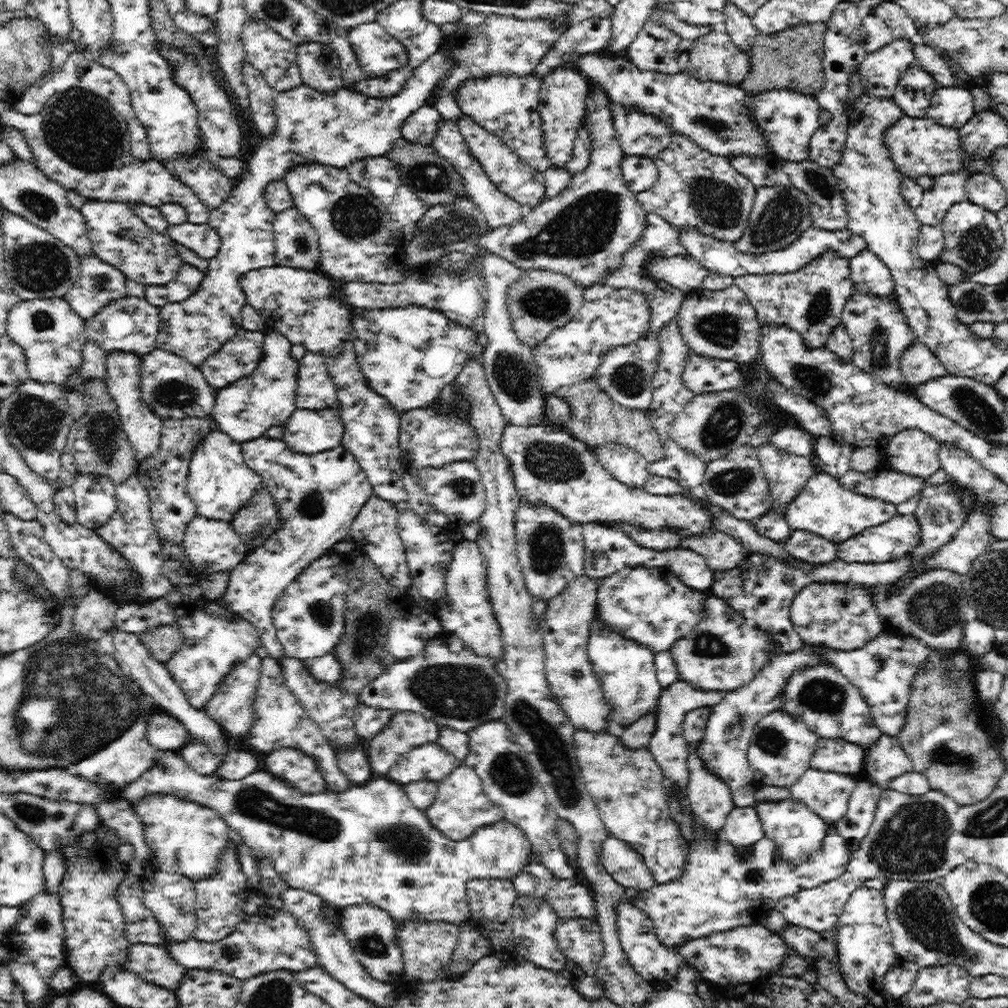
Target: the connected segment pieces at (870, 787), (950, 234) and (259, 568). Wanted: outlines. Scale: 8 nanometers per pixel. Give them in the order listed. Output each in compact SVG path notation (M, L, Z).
M859 778L856 789L850 796L847 813L832 823L836 832L844 837L850 852L856 850L869 833L882 792L880 787Z
M970 200L950 206L940 227L944 234L944 250L935 264L952 264L962 269L962 273L974 275L989 268L1002 253L1005 239L996 213L978 204L972 204Z
M266 436L241 443L244 462L263 478L264 486L276 500L277 514L281 517L281 524L277 531L255 550L248 552L244 560L229 571L228 586L218 602L237 617L250 622L260 636L261 646L268 650L268 656L274 658L278 664L284 658L284 649L276 637L276 629L272 624L272 607L281 592L306 568L321 555L330 553L333 546L344 539L350 531L360 509L371 498L373 490L368 482L367 474L357 463L355 456L342 445L324 452L314 454L295 453L282 439Z

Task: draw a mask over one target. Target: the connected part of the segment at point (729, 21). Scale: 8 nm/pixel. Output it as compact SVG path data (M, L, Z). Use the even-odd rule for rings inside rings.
M731 2L726 4L724 16L722 30L730 35L734 45L740 46L744 52L751 54L756 35L760 33L754 26L752 17Z

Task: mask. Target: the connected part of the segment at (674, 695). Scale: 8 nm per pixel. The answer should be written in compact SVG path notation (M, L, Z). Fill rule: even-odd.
M679 679L674 684L661 690L654 708L656 714L656 732L652 734L652 738L650 738L650 742L646 748L651 750L654 761L663 770L663 777L665 779L668 778L668 781L672 782L672 785L676 788L674 798L668 798L668 808L672 820L679 826L682 836L688 842L692 842L693 830L692 817L688 815L688 811L684 811L684 808L688 807L686 790L689 782L688 756L690 748L690 743L683 736L684 718L687 712L696 708L702 708L702 706L715 707L724 698L726 693L725 691L705 691Z

